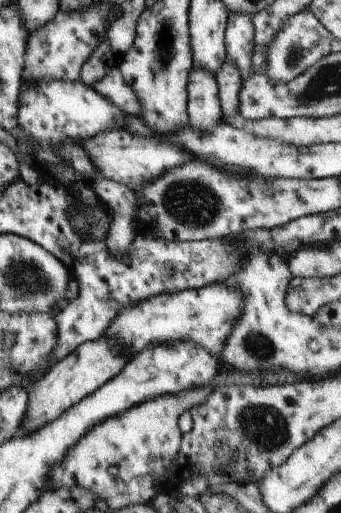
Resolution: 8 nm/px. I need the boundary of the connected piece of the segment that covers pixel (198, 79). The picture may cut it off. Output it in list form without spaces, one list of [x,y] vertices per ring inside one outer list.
[[[192,65],[185,84],[188,125],[208,132],[222,118],[215,76],[200,65]]]

